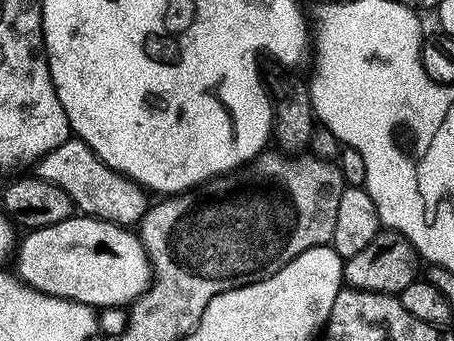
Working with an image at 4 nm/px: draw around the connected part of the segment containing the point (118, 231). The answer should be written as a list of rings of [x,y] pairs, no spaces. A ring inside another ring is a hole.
[[[75,214],[64,222],[56,222],[56,226],[36,228],[27,231],[25,235],[16,244],[16,275],[28,286],[44,294],[74,300],[78,304],[88,304],[95,310],[101,310],[129,306],[150,287],[150,259],[146,256],[139,233],[129,227],[97,220],[95,216]]]

